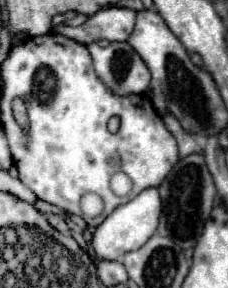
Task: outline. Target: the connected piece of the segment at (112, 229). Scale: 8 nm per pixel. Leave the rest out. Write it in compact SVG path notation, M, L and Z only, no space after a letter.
M145 188L141 194L137 194L127 204L117 206L117 210L113 210L113 214L109 214L97 226L97 230L93 234L93 240L91 240L93 250L103 260L121 260L125 252L141 248L155 234L157 224L159 224L159 216L161 216L159 192L157 192L157 188Z

